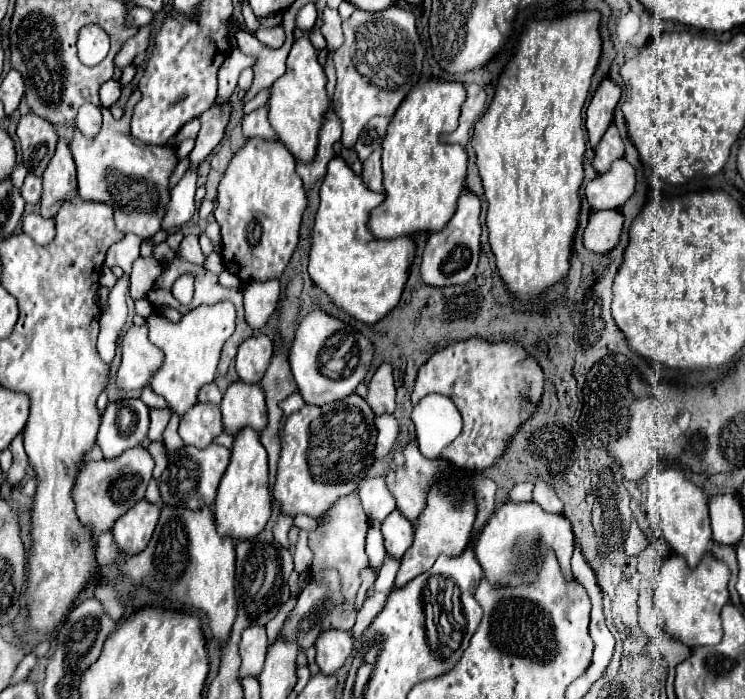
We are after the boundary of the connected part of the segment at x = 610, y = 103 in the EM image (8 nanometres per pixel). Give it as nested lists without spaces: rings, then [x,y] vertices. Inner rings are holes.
[[[605,77],[587,107],[587,131],[589,131],[589,143],[593,147],[597,147],[597,141],[603,137],[605,129],[613,121],[613,109],[619,97],[621,97],[621,85]]]

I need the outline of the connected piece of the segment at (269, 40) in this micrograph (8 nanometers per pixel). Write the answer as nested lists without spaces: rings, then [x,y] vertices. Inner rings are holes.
[[[269,27],[269,29],[259,29],[257,39],[269,47],[269,49],[279,49],[285,43],[285,31],[283,27]]]

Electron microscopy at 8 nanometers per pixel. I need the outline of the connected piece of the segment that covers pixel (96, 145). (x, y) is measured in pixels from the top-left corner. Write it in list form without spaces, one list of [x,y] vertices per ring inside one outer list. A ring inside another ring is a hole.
[[[139,91],[131,95],[127,111],[119,121],[115,121],[109,111],[103,111],[101,131],[89,139],[75,129],[69,145],[77,163],[79,195],[87,201],[113,201],[113,205],[117,207],[117,229],[147,239],[161,229],[161,219],[169,201],[167,185],[177,165],[177,157],[171,147],[153,147],[131,137],[129,107],[133,107],[137,101]]]

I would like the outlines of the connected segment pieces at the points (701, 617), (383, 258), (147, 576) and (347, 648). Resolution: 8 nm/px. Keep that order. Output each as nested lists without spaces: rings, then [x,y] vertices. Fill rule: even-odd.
[[[705,555],[697,567],[689,569],[683,557],[667,557],[657,571],[657,587],[653,595],[655,609],[663,619],[663,633],[671,639],[681,641],[689,647],[717,645],[721,641],[721,607],[729,603],[729,569],[725,563],[717,561],[713,555]]]
[[[333,157],[329,161],[319,195],[321,203],[313,227],[309,277],[347,315],[363,323],[377,323],[401,297],[415,257],[415,243],[409,237],[381,241],[369,233],[369,211],[381,205],[385,195],[371,191],[341,157]]]
[[[161,507],[159,529],[155,529],[149,545],[143,553],[125,557],[119,563],[119,571],[129,577],[133,585],[147,583],[151,591],[205,611],[213,637],[219,645],[225,645],[237,617],[235,558],[235,543],[217,533],[211,509],[193,513],[189,509]]]
[[[329,629],[317,637],[315,647],[317,647],[317,665],[321,673],[333,675],[345,665],[347,657],[351,655],[353,637],[349,631]]]

